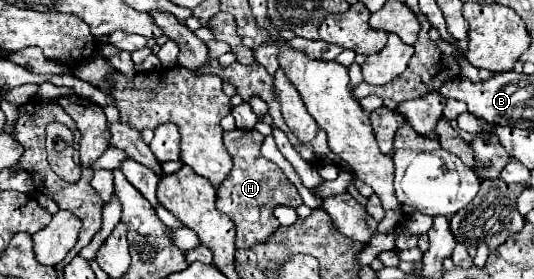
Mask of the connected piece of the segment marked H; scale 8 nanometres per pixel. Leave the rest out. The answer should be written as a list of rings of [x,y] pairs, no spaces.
[[[235,128],[231,132],[225,132],[223,138],[227,152],[233,156],[233,170],[219,188],[219,210],[233,218],[237,226],[237,248],[251,248],[253,244],[261,244],[261,240],[267,240],[279,228],[277,218],[273,216],[273,210],[277,206],[297,208],[303,204],[303,200],[297,188],[287,180],[283,170],[261,156],[259,148],[263,142],[263,134],[259,134],[257,130]]]

